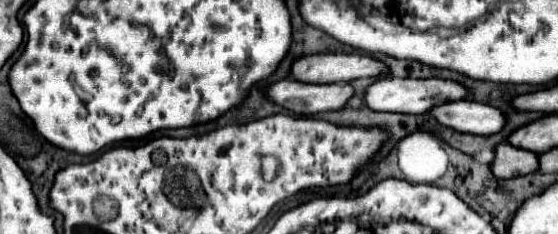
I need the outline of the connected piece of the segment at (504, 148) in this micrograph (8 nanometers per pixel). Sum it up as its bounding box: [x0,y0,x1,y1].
[491,142,537,180]

